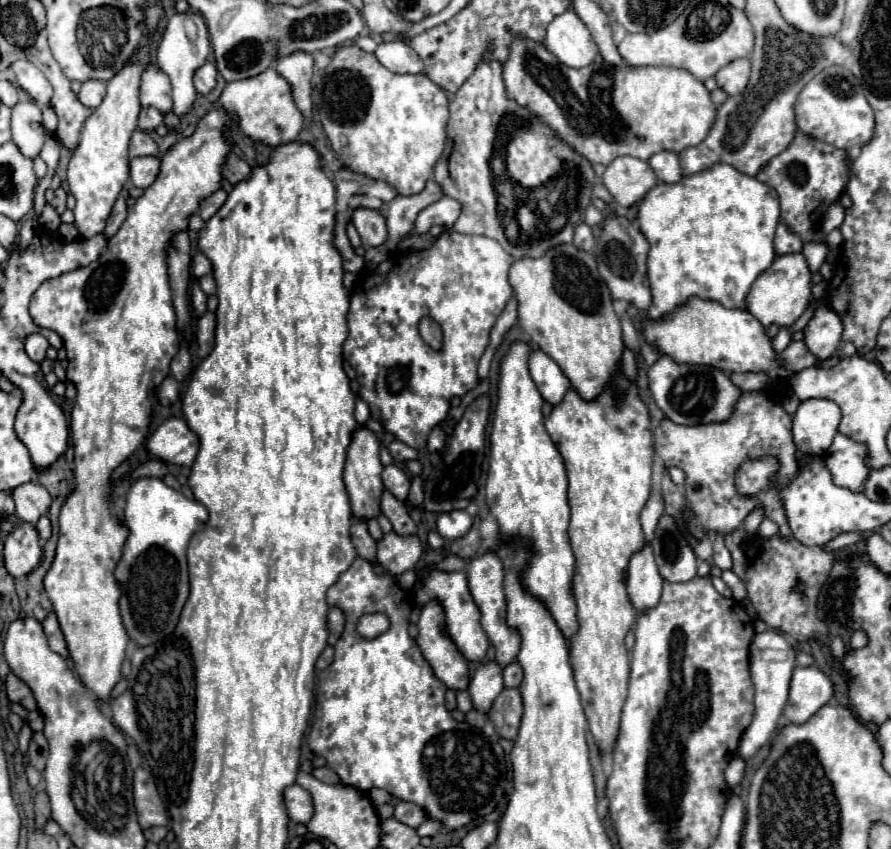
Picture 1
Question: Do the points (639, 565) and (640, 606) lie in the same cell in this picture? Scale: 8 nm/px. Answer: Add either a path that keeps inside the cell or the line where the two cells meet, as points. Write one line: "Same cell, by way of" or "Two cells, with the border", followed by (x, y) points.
Same cell, by way of (638, 587)

